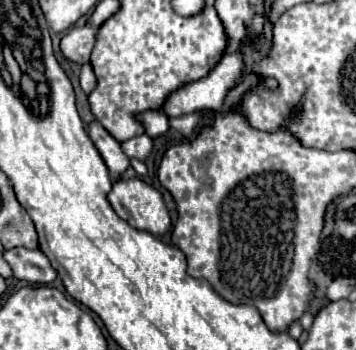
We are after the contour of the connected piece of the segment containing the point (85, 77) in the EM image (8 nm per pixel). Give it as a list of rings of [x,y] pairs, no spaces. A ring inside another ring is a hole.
[[[84,63],[82,65],[82,71],[80,71],[80,85],[86,93],[90,93],[94,87],[96,87],[96,77],[94,77],[94,71],[92,71],[92,65],[90,63]]]

